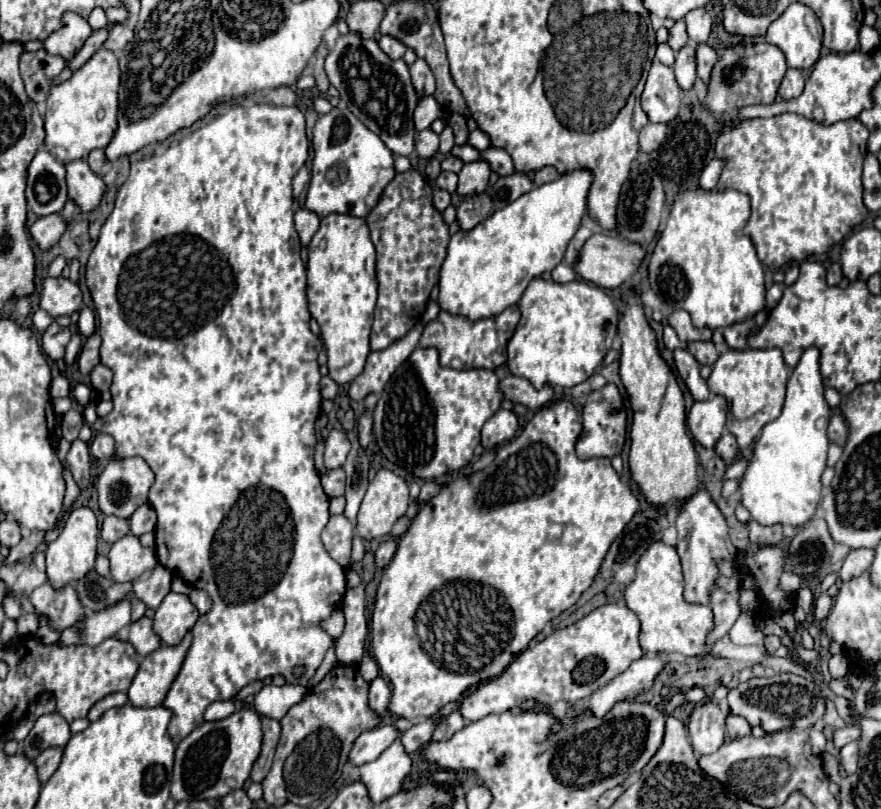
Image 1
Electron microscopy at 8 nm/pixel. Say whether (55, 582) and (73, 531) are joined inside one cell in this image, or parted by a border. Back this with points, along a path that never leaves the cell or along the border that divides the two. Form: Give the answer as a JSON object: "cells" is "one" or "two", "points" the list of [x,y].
{"cells":"one","points":[[61,557]]}

